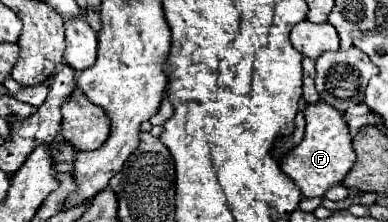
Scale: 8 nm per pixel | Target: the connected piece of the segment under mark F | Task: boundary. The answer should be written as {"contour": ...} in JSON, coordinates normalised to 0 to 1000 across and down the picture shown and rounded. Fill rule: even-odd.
{"contour":[[[835,459],[794,468],[784,486],[784,523],[789,523],[784,622],[763,667],[732,694],[722,748],[753,811],[763,811],[784,892],[814,883],[830,892],[845,847],[887,811],[887,793],[897,784],[897,766],[918,721],[918,694],[907,667],[907,622],[897,604],[897,559],[887,550],[881,514],[866,486],[840,477]]]}

